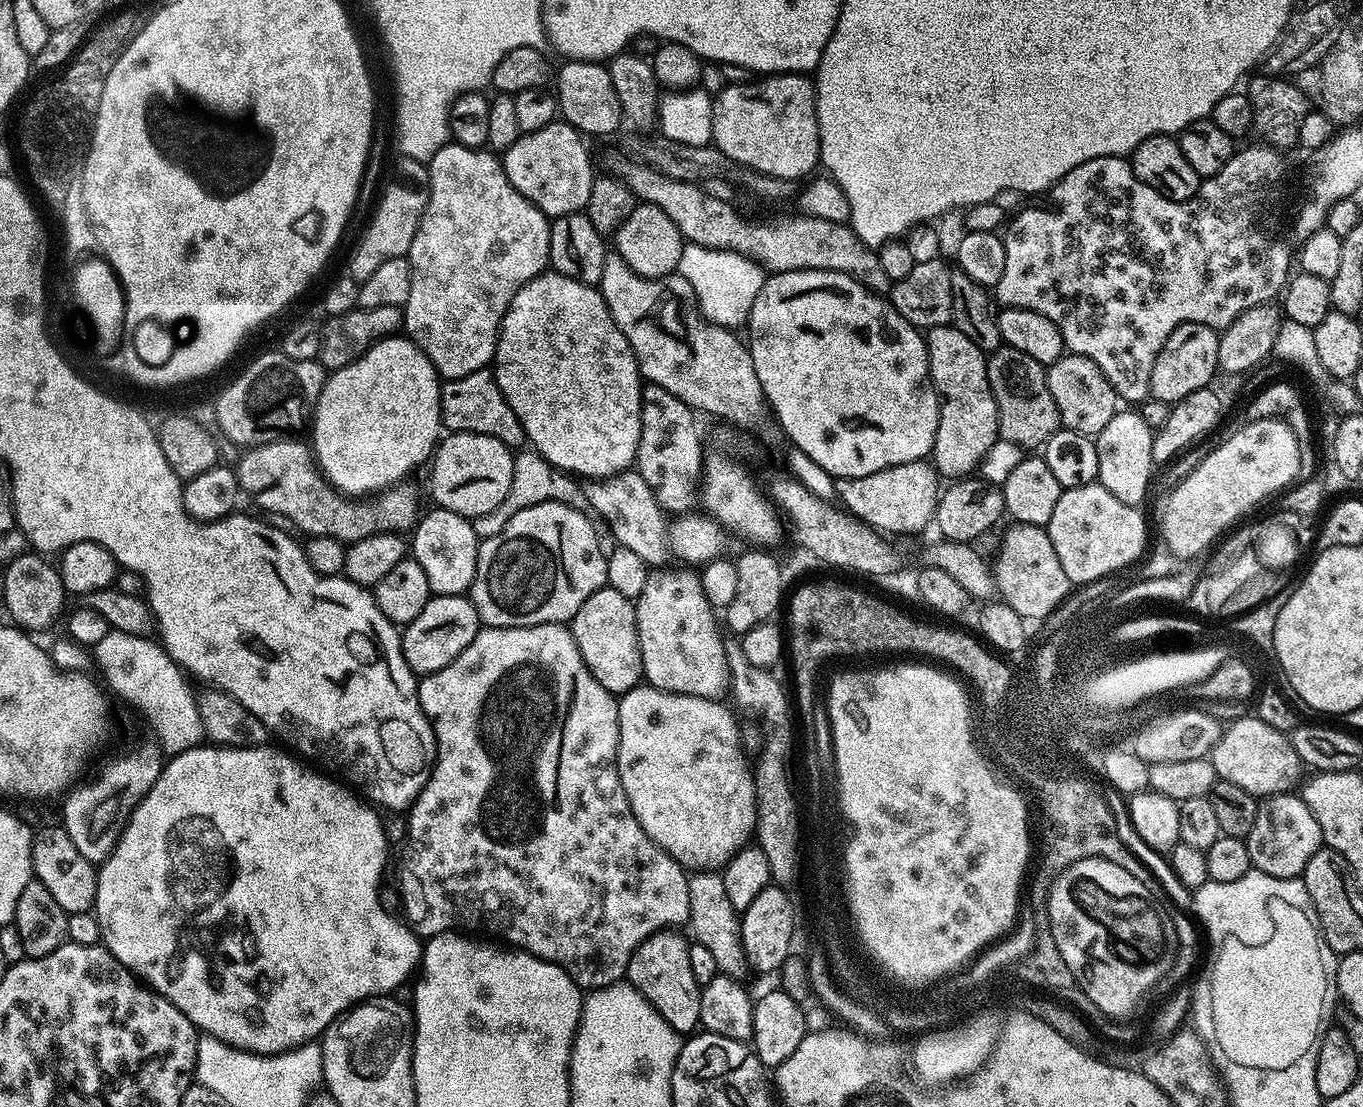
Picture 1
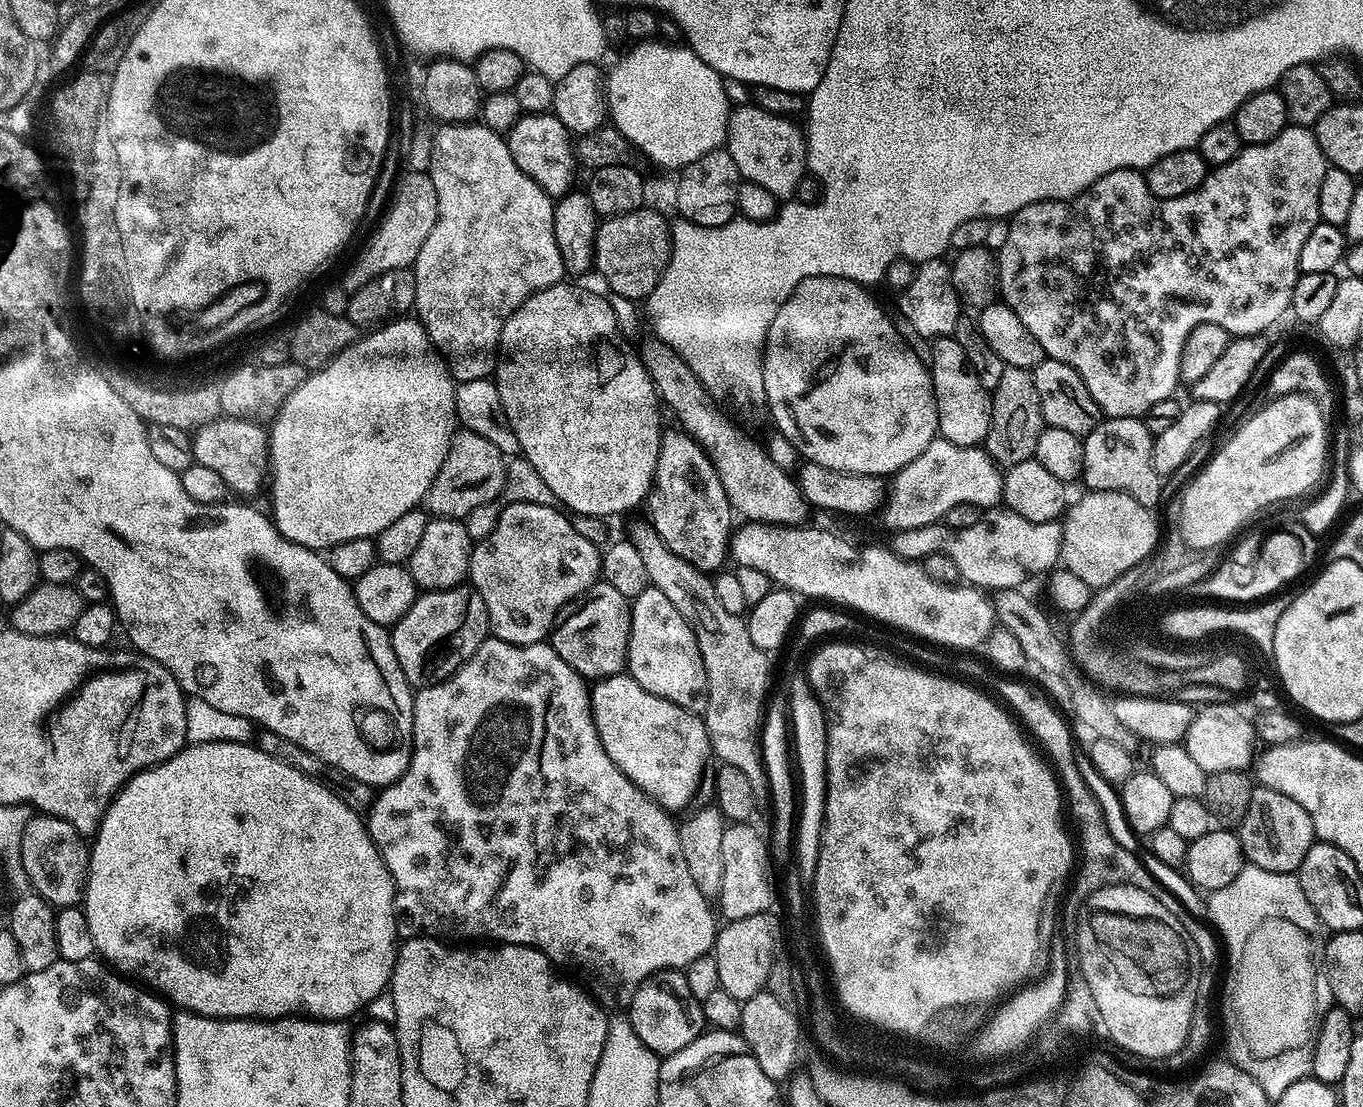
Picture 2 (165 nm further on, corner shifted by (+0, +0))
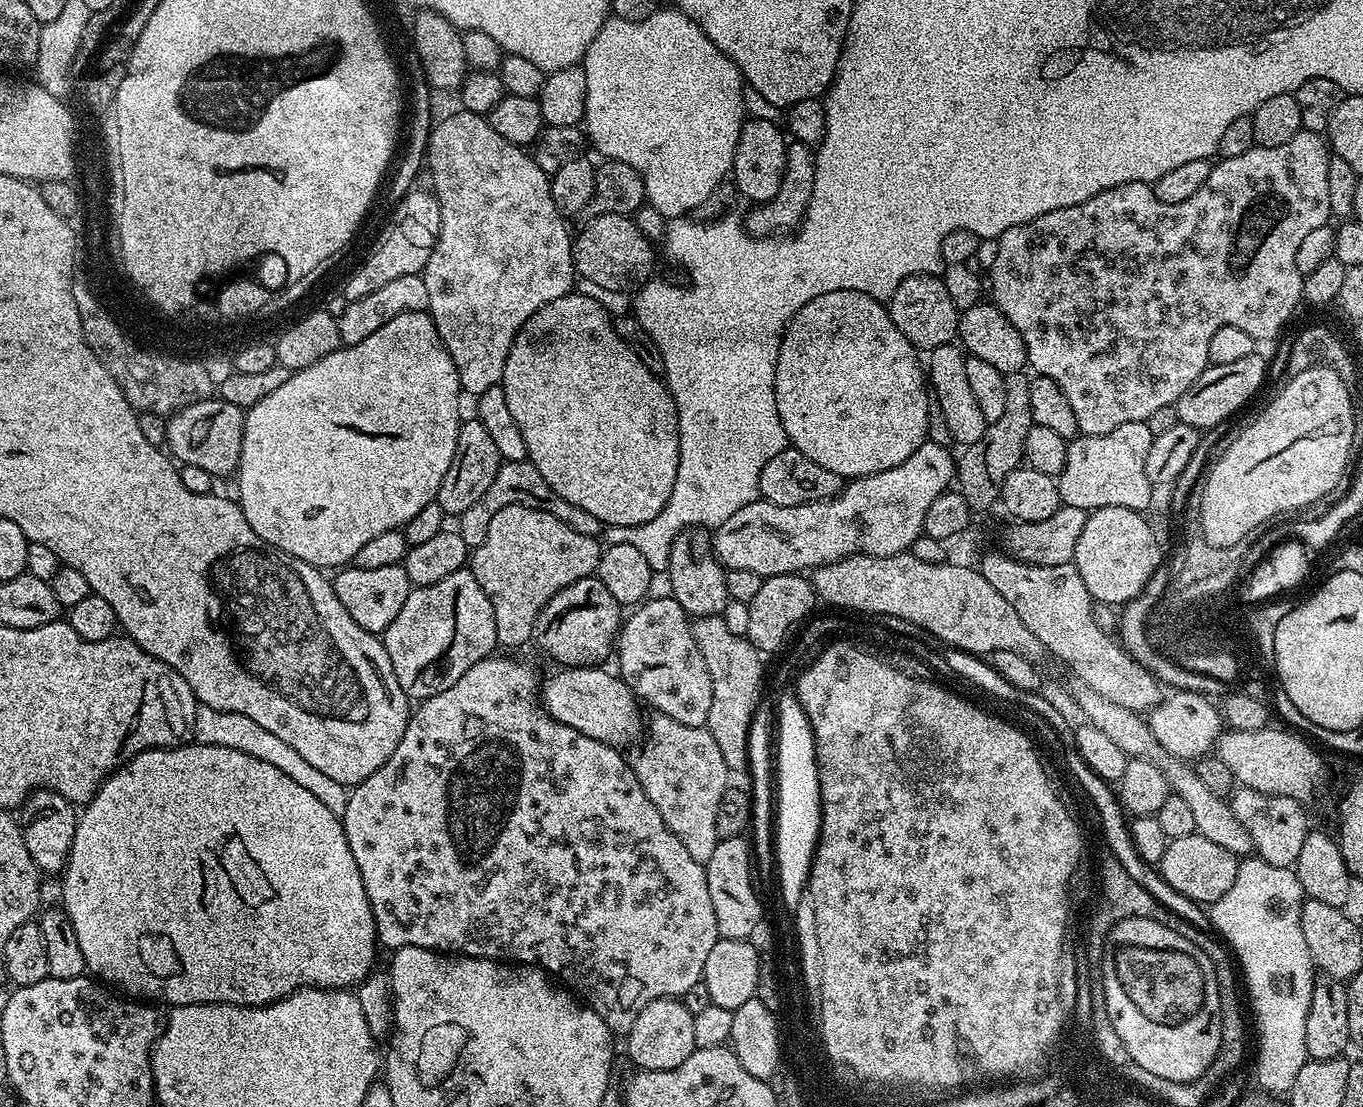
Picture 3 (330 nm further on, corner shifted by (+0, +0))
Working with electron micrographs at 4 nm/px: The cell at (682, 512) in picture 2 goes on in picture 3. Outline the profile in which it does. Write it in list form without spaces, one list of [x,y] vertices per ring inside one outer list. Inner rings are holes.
[[[693,528],[681,532],[680,537],[672,543],[668,555],[668,571],[666,579],[670,587],[670,594],[682,606],[682,610],[689,617],[719,616],[728,605],[728,591],[726,590],[725,568],[712,555],[712,542],[709,533],[702,528]]]

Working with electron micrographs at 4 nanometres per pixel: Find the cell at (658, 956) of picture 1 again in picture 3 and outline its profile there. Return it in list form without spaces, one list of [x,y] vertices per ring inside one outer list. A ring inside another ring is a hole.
[[[670,996],[658,998],[641,1010],[638,1018],[634,1018],[634,1026],[627,1032],[626,1040],[628,1040],[628,1056],[637,1064],[635,1066],[637,1069],[645,1072],[674,1070],[682,1066],[682,1062],[686,1062],[686,1058],[690,1058],[690,1054],[697,1049],[694,1042],[694,1013],[684,1005],[683,999]]]

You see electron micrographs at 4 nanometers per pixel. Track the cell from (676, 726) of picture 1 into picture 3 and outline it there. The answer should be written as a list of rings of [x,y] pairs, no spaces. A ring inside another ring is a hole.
[[[604,666],[561,667],[557,676],[543,681],[542,703],[558,722],[578,730],[599,744],[631,745],[642,732],[641,705],[632,689],[620,679],[619,675],[615,671],[607,672],[606,669]],[[632,739],[634,740],[631,742]]]

